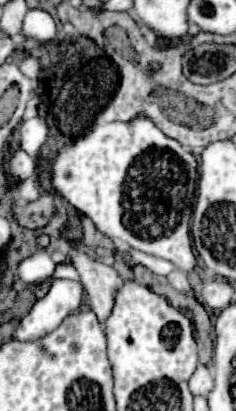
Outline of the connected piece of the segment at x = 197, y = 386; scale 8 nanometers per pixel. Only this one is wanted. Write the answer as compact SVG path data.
M200 365L200 369L190 379L190 391L192 395L208 395L212 391L212 375L206 367Z

